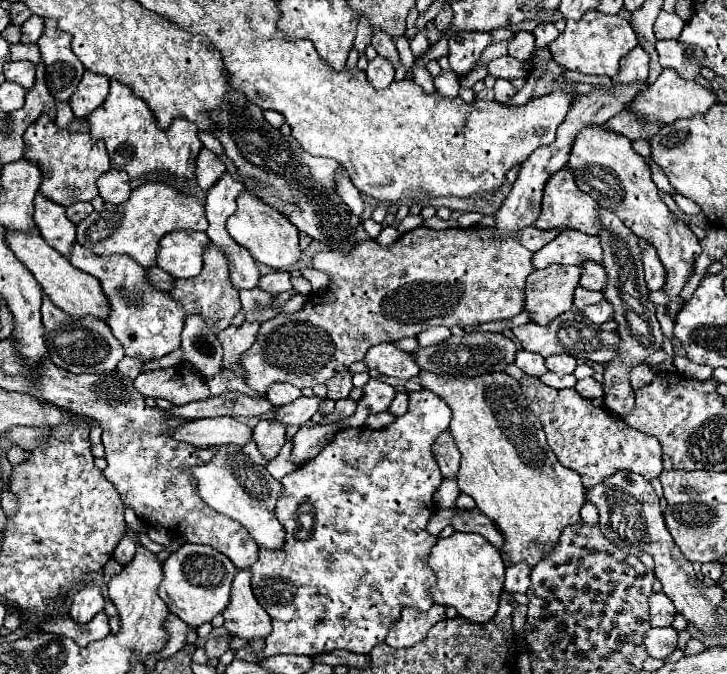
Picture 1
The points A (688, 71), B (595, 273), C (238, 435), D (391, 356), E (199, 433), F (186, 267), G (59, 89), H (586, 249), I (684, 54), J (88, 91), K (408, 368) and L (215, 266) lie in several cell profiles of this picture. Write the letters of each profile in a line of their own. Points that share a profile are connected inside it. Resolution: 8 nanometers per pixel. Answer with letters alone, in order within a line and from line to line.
A I
B
C E
D K
F
G
H
J
L

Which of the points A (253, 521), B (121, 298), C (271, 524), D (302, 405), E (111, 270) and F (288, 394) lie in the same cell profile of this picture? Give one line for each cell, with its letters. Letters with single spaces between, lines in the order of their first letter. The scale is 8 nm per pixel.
A C
B E
D
F

